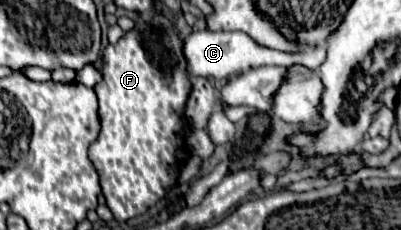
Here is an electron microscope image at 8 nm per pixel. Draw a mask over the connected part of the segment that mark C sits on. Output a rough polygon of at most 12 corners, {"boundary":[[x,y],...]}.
{"boundary":[[192,32],[190,76],[226,78],[258,66],[318,70],[326,46],[282,52],[244,32]]}

